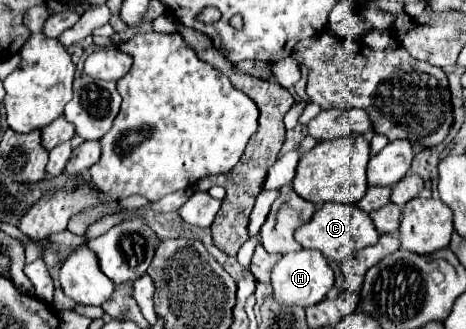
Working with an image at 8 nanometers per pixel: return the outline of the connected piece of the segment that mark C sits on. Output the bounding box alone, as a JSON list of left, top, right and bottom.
[295,203,379,261]

